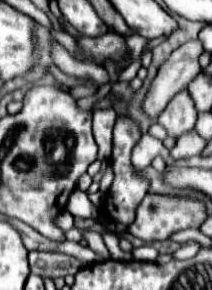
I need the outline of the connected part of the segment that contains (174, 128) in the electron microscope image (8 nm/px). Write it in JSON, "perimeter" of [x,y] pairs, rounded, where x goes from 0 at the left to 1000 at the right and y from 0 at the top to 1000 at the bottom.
{"perimeter":[[[849,314],[840,334],[821,334],[792,362],[783,383],[745,403],[745,424],[792,452],[802,472],[849,472],[858,459],[915,445],[925,424],[925,369],[915,348],[896,341],[887,314]]]}

